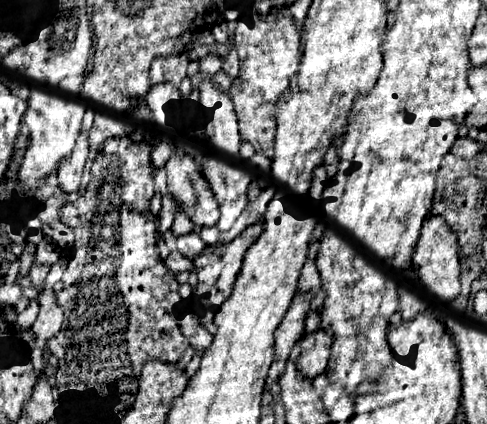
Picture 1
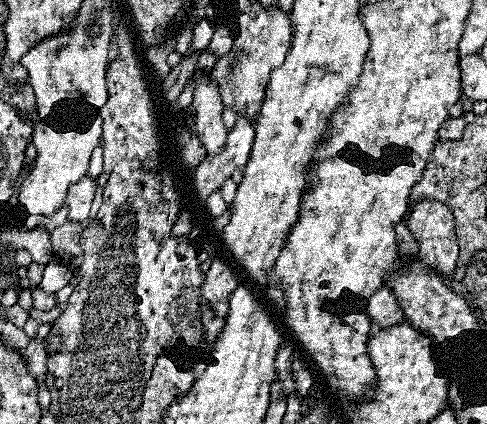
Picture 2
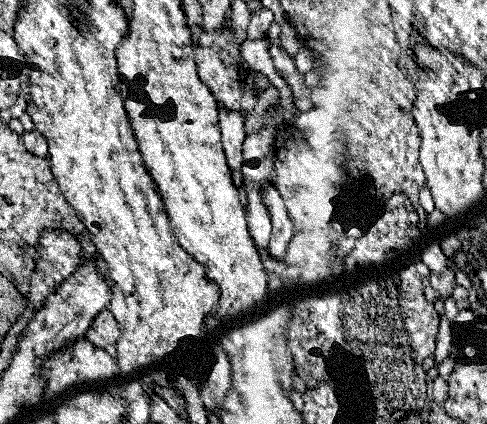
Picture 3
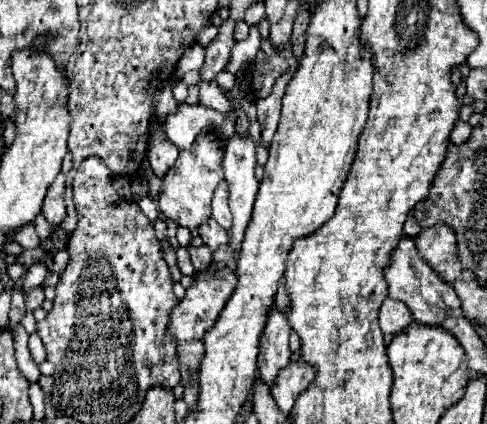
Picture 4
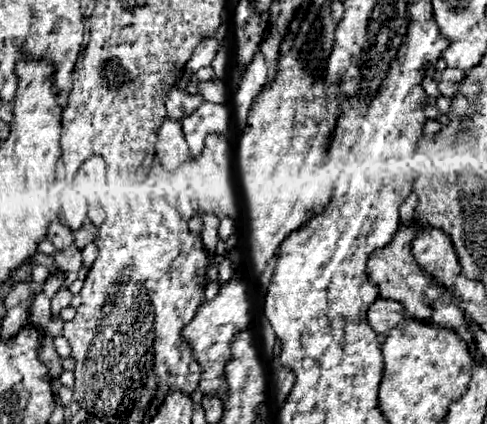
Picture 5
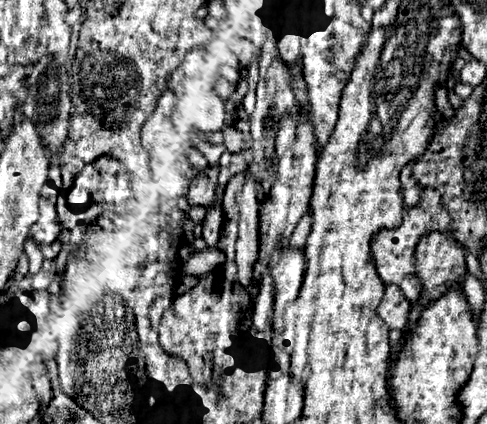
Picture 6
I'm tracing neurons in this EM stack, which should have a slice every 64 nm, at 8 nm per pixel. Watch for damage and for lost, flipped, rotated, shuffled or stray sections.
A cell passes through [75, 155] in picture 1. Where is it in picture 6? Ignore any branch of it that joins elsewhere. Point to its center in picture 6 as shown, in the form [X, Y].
[47, 230]

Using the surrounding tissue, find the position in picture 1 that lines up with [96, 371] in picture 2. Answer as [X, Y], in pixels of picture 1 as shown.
[90, 350]

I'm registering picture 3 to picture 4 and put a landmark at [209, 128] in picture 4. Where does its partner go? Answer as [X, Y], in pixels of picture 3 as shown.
[288, 134]

